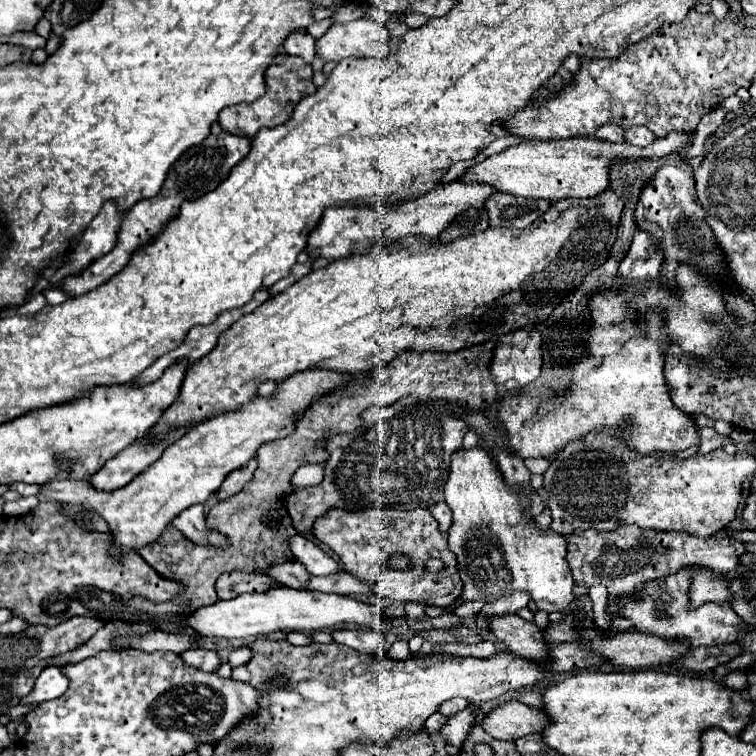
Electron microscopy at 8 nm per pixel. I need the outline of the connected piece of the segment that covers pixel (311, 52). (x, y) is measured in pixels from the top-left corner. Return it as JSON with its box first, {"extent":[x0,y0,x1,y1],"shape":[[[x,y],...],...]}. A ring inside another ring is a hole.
{"extent":[283,33,315,63],"shape":[[[289,33],[289,37],[283,43],[283,49],[287,55],[295,55],[311,63],[315,59],[315,39],[309,33]]]}

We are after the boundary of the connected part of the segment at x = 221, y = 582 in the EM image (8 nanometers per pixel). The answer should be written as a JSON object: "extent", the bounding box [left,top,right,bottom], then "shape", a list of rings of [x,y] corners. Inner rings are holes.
{"extent":[217,571,277,599],"shape":[[[231,571],[223,573],[217,583],[217,597],[219,599],[235,599],[237,595],[243,593],[263,593],[269,587],[275,587],[277,581],[265,575],[255,575],[255,573],[245,573],[245,571]]]}

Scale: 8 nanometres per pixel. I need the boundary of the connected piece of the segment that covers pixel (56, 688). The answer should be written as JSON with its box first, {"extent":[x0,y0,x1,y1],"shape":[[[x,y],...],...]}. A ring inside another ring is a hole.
{"extent":[23,667,69,703],"shape":[[[47,667],[41,671],[33,693],[25,697],[23,703],[33,703],[33,701],[41,703],[47,699],[57,699],[67,691],[67,687],[69,687],[69,679],[61,673],[61,667]]]}

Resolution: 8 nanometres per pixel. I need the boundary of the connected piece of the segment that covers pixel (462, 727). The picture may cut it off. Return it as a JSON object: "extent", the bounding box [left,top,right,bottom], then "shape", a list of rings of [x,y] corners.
{"extent":[439,707,473,747],"shape":[[[469,707],[467,709],[463,709],[461,713],[457,713],[457,715],[453,715],[443,727],[441,727],[441,731],[439,731],[439,735],[447,741],[447,745],[453,745],[453,747],[461,747],[461,743],[465,741],[465,737],[467,737],[467,733],[469,733],[469,729],[471,729],[471,725],[473,725],[473,713],[469,711]]]}

